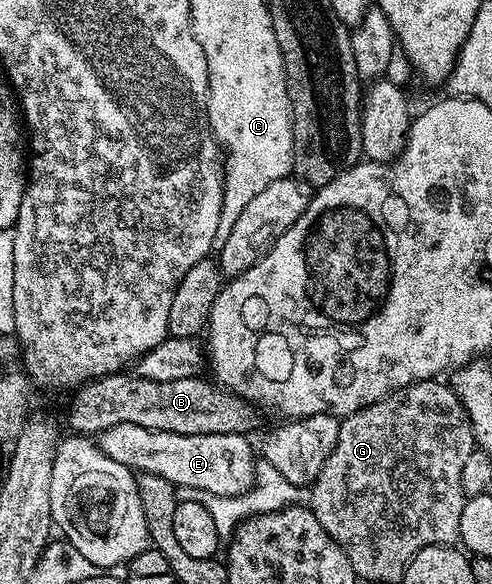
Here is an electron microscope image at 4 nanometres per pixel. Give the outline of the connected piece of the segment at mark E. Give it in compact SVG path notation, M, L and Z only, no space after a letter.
M116 424L112 428L102 431L97 435L96 445L109 456L112 460L116 460L116 464L124 464L132 472L141 472L144 474L155 474L164 480L168 480L176 488L182 486L186 490L203 490L203 495L209 496L215 494L223 500L237 499L239 494L247 493L255 485L256 473L254 474L254 454L256 458L256 450L250 447L251 439L245 434L177 434L176 432L160 432L159 430L149 430L148 428L140 428L140 424Z

